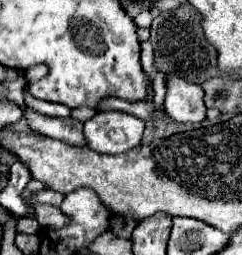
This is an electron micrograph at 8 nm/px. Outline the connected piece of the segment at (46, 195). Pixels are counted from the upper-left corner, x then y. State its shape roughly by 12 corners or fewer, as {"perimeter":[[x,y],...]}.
{"perimeter":[[51,189],[40,190],[26,202],[28,216],[34,215],[34,203],[59,207],[62,194]]}

